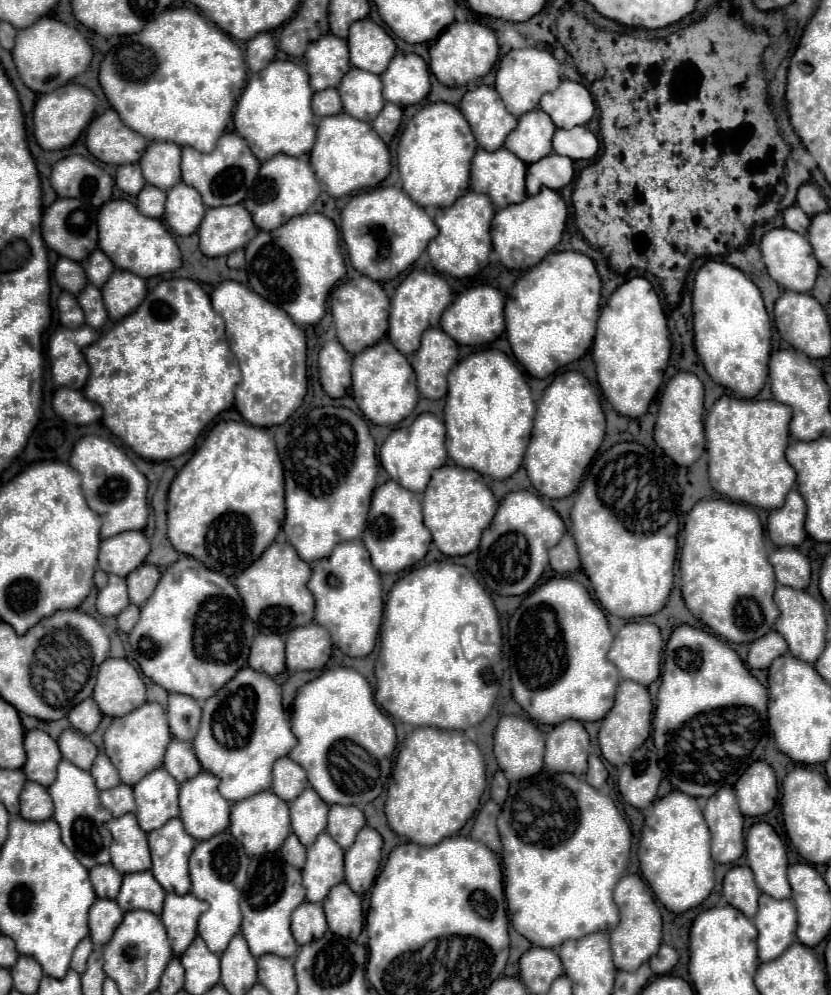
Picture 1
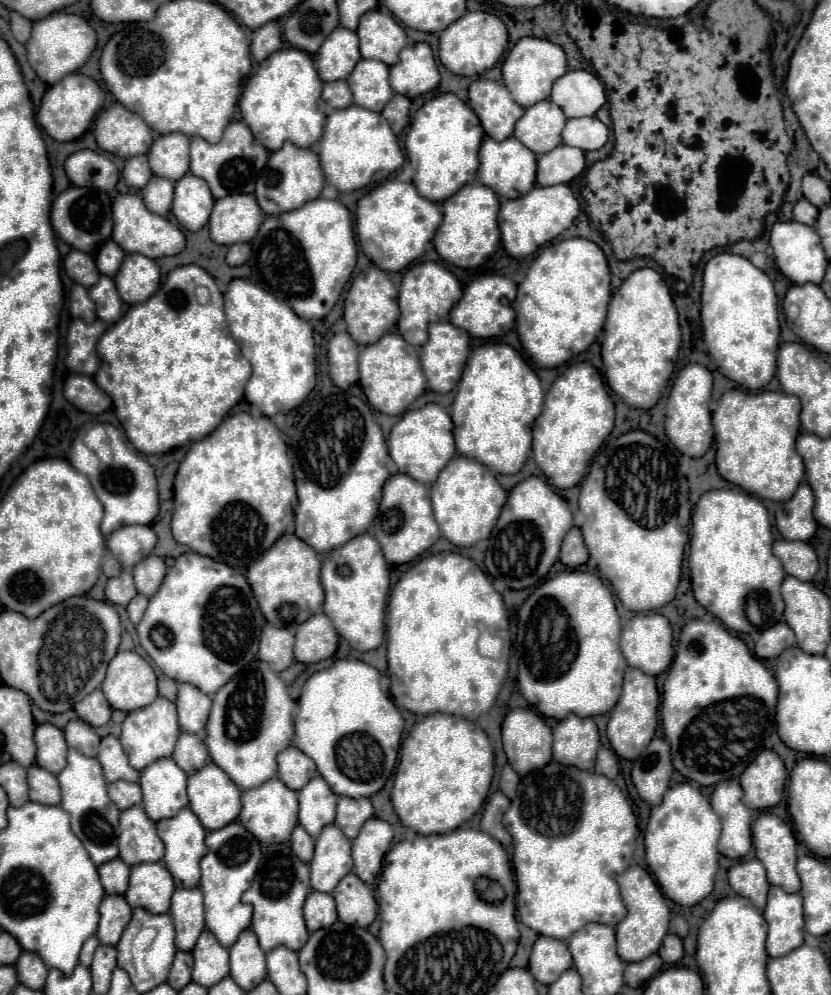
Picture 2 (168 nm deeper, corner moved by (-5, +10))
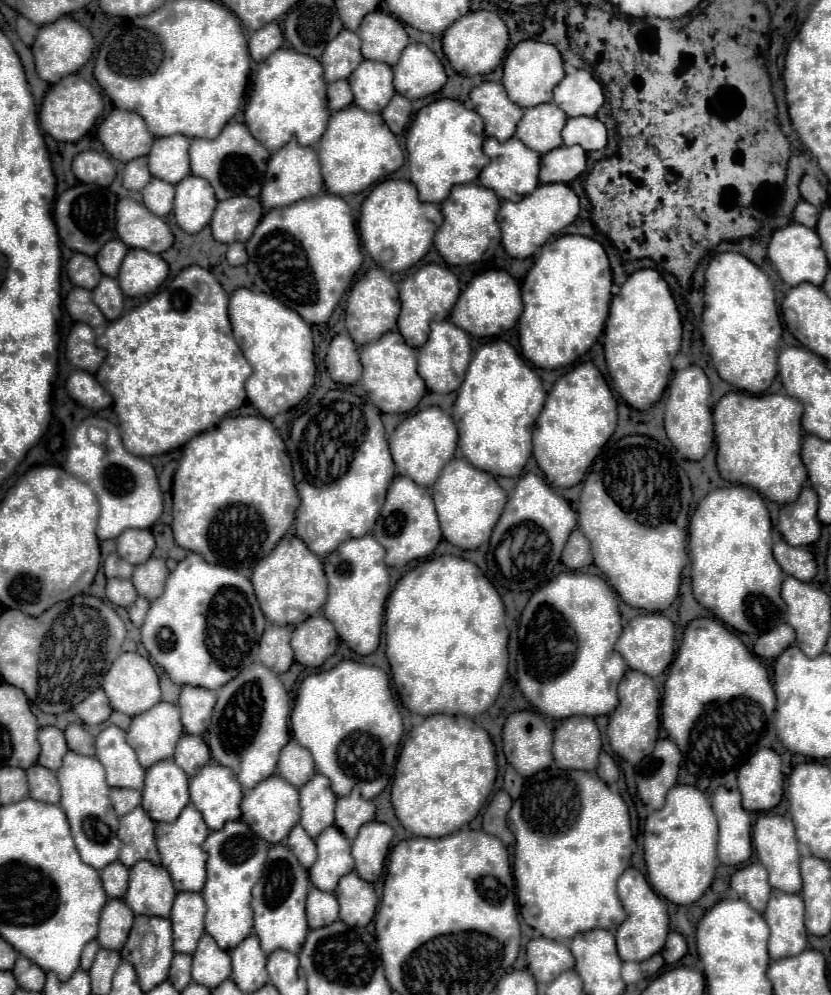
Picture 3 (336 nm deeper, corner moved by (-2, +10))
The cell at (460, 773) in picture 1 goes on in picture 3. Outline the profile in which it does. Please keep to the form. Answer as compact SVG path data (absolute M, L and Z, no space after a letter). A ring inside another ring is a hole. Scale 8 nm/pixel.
M430 715L416 725L398 755L392 805L402 827L416 837L444 837L470 823L496 781L490 735L468 717Z

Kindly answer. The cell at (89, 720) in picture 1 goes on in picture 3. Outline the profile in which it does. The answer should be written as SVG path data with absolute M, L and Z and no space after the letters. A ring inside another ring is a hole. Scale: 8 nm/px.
M96 689L96 693L90 693L80 705L76 705L74 713L86 723L86 725L100 725L106 721L112 713L112 707L108 703L108 697L102 689Z

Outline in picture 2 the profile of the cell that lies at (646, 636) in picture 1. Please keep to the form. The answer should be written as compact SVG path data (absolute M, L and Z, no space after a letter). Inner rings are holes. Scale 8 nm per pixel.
M659 613L637 615L621 633L621 653L627 663L647 675L663 673L673 659L673 629Z

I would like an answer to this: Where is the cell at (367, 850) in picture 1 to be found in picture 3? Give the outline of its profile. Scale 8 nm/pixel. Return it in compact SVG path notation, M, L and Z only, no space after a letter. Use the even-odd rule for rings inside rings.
M370 821L360 829L358 837L352 841L352 857L360 879L372 883L382 875L392 835L392 827L380 821Z

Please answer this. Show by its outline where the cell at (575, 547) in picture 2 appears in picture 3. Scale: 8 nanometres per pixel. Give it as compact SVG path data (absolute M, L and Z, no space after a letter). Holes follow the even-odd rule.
M574 529L566 547L564 547L564 553L562 553L562 563L568 567L568 569L582 569L584 565L588 565L590 561L590 545L588 545L588 539L582 535L580 529Z

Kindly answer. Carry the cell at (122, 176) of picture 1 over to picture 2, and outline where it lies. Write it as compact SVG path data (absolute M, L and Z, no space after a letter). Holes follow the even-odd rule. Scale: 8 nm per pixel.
M147 155L143 157L131 157L125 161L125 169L123 169L123 181L133 187L133 189L143 189L143 185L147 185L147 181L151 179L151 169L147 163Z

